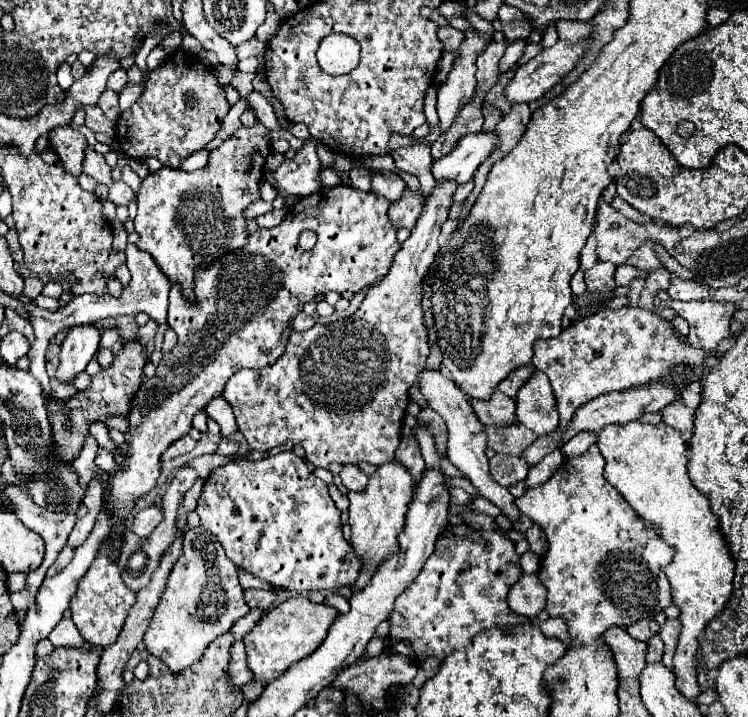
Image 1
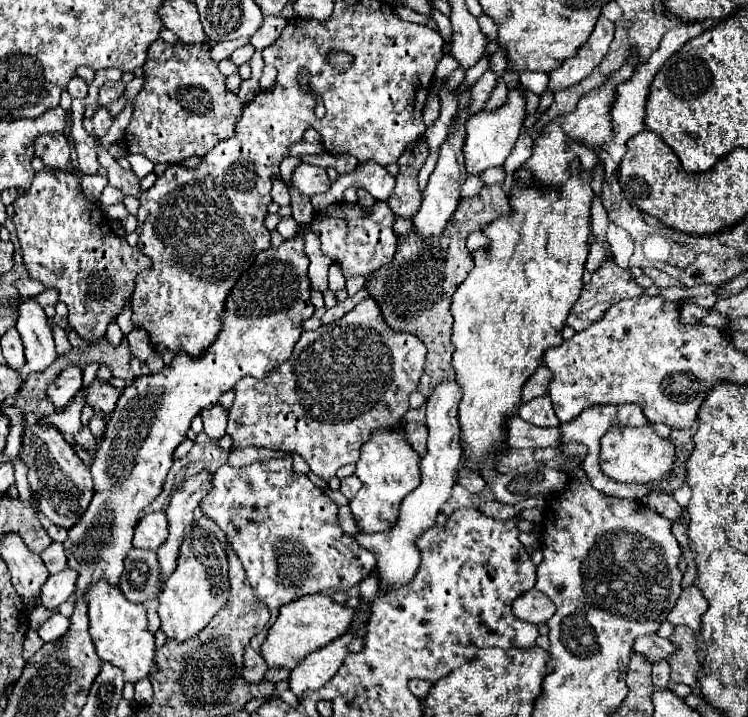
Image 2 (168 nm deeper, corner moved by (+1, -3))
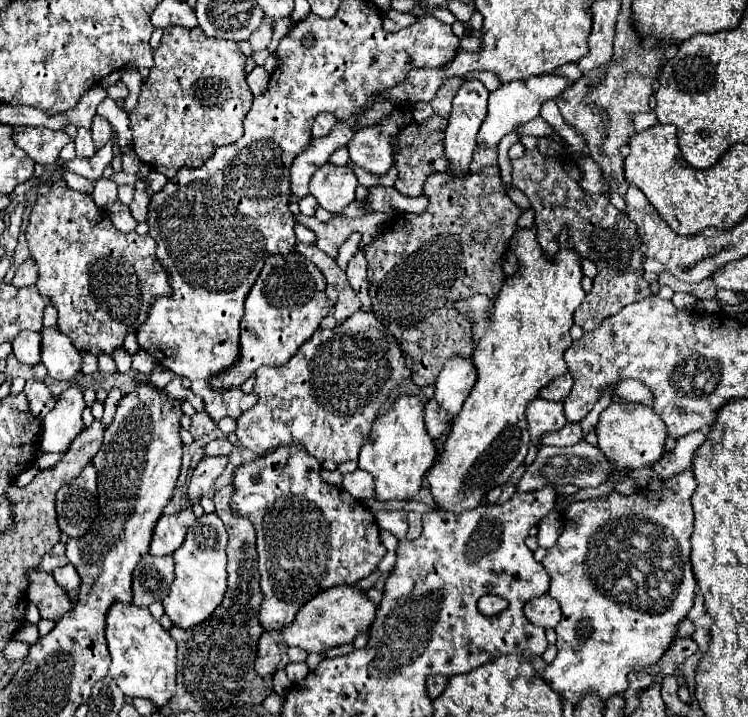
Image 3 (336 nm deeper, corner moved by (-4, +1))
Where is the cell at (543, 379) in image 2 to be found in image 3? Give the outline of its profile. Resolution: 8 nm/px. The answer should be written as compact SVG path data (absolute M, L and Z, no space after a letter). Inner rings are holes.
M563 374L563 378L549 382L549 386L545 386L545 390L541 390L539 398L553 400L553 402L563 402L565 394L569 394L571 386L573 386L573 378L569 374Z

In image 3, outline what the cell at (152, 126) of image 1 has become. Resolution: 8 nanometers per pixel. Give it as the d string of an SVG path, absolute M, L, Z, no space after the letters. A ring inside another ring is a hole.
M169 26L163 30L159 48L153 52L155 64L147 82L141 86L137 106L129 112L133 130L133 150L141 162L153 170L173 178L181 166L203 166L213 154L215 146L227 146L241 138L243 118L251 108L253 94L245 82L245 54L237 42L225 42L221 38L209 38L197 26L193 30L183 26Z

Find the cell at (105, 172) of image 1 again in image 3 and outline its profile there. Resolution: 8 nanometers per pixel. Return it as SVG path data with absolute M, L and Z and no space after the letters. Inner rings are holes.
M79 128L77 130L75 150L77 150L77 158L93 158L97 154L97 148L93 146L93 138L91 138L89 128Z

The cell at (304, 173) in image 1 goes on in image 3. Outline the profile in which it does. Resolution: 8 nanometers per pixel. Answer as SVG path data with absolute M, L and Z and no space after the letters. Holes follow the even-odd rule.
M323 164L311 178L309 190L319 206L331 214L339 214L349 202L355 200L357 178L349 166Z

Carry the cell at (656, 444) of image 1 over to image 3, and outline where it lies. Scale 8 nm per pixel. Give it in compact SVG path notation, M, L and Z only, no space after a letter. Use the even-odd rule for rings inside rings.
M609 404L595 428L599 438L599 448L609 458L615 470L635 470L653 466L665 454L667 430L661 418L651 410L651 406L631 406L631 404Z

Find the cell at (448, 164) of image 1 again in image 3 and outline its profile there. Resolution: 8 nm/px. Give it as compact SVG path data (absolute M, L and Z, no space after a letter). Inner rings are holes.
M537 76L537 78L529 78L529 80L517 80L517 82L507 82L503 84L499 90L489 94L489 110L487 116L477 132L477 146L479 148L497 148L501 138L509 132L513 132L515 128L523 126L525 122L529 122L531 118L539 116L539 108L545 100L557 98L571 82L567 78L561 76Z

